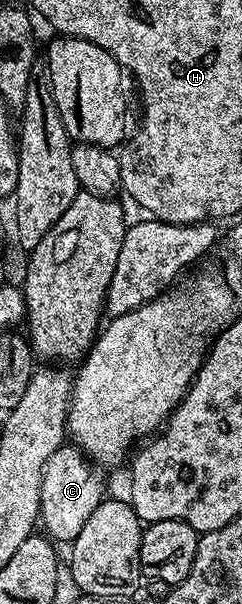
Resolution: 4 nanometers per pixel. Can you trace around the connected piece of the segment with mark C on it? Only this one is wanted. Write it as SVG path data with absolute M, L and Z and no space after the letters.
M65 445L50 453L50 461L46 461L42 473L39 517L47 538L57 544L68 545L78 537L78 533L82 533L82 525L86 525L90 513L94 513L94 509L98 509L106 497L99 474L101 472L93 466L88 456L75 445Z

